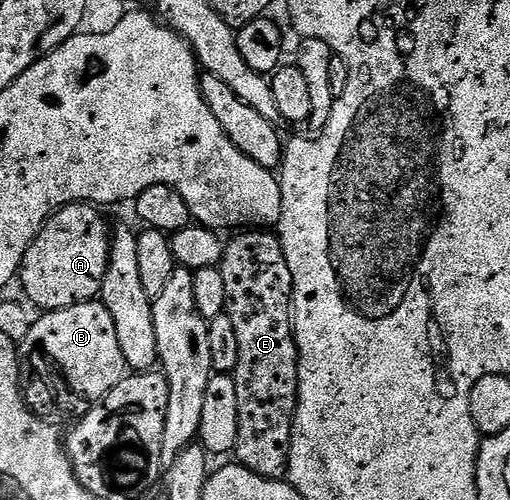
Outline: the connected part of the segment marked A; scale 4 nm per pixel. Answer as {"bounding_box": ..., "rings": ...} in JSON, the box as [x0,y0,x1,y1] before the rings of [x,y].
{"bounding_box":[21,203,113,311],"rings":[[[90,203],[64,205],[44,221],[42,231],[35,237],[35,242],[25,255],[21,270],[21,282],[23,281],[23,289],[28,297],[26,300],[32,306],[40,305],[40,310],[43,311],[64,309],[77,303],[94,301],[100,296],[103,280],[111,263],[113,229],[112,226],[107,226],[106,219],[99,213],[102,212]]]}

